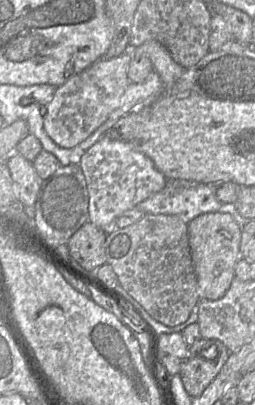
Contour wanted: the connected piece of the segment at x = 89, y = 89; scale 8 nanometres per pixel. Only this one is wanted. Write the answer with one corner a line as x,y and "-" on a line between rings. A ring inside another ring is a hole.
132,52
119,57
101,58
79,74
57,87
53,99
47,106
44,130
62,148
73,148
88,138
108,116
120,105
121,98
129,86
127,70

